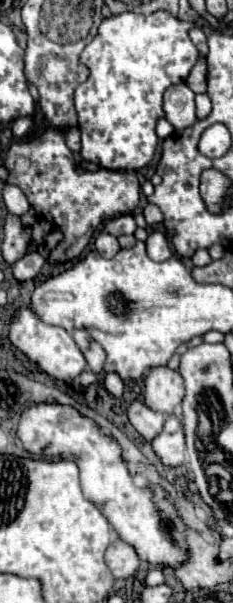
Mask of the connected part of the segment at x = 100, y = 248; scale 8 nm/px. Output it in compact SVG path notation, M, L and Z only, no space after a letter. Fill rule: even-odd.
M100 233L94 241L96 245L96 251L104 257L104 259L112 259L118 251L120 251L120 245L118 245L118 239L110 233Z

